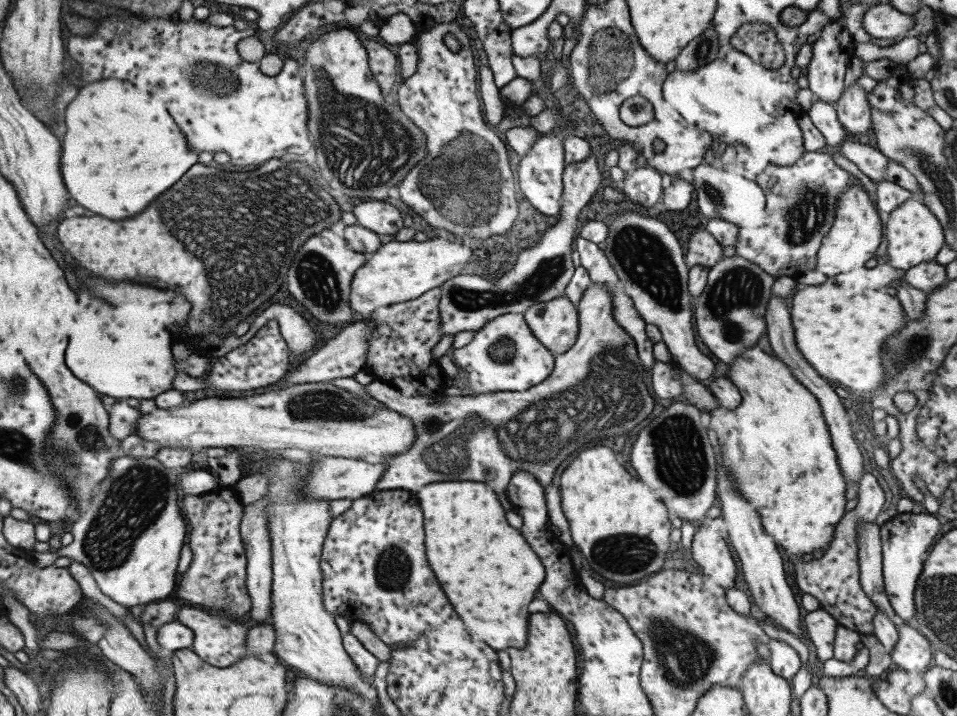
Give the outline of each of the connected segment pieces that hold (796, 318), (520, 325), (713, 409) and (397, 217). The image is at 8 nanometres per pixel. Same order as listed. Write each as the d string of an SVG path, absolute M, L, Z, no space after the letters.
M832 280L826 281L826 284L822 283L818 286L807 286L797 288L796 294L794 294L794 298L792 298L792 309L789 310L792 316L792 326L794 326L794 334L796 334L796 344L798 344L798 350L802 352L802 356L806 356L806 360L814 366L816 372L827 380L833 380L834 382L840 382L840 384L844 384L844 386L848 386L852 392L865 395L869 395L874 389L881 387L885 383L885 370L883 368L882 362L878 360L878 348L880 348L880 344L885 346L885 342L882 342L884 338L888 338L888 336L893 335L896 330L898 332L901 331L901 328L904 324L904 318L906 318L905 311L902 309L902 303L898 301L898 299L894 298L894 296L890 296L890 294L882 294L882 292L872 292L872 296L868 298L868 296L862 296L862 294L858 294L854 288L844 288L844 286L838 286L838 284L834 284Z
M505 315L475 331L473 339L461 349L453 349L452 355L462 377L459 384L472 396L528 390L548 378L555 363L555 356L532 334L526 322Z
M750 348L750 350L746 350L740 358L736 358L728 368L726 368L726 365L724 365L724 368L726 369L726 377L729 378L736 386L738 386L738 390L740 390L740 394L742 394L742 404L738 405L738 408L736 410L726 410L723 406L719 405L719 402L715 399L715 396L713 393L708 389L707 385L704 384L702 381L700 381L698 378L694 378L693 376L690 376L685 370L681 370L678 367L679 370L679 379L681 380L681 383L683 384L683 394L688 398L688 402L690 402L693 405L696 405L700 409L706 409L709 410L711 419L709 423L709 427L712 428L718 438L718 444L721 446L721 453L720 453L720 458L722 460L722 466L726 467L730 472L731 472L731 477L735 478L735 481L737 482L737 489L742 493L742 496L749 502L754 504L755 509L759 510L759 515L761 516L762 519L762 526L763 526L763 531L768 535L771 536L776 544L781 544L785 550L787 550L790 553L798 553L800 556L803 554L808 554L808 552L812 552L814 554L815 550L826 550L829 548L830 541L833 541L834 538L834 533L835 533L835 528L836 525L841 521L841 518L846 514L846 484L847 482L845 481L845 478L842 476L842 471L841 471L841 466L838 464L838 459L837 459L837 454L835 453L834 450L834 444L832 443L832 439L830 439L830 433L828 430L828 425L826 424L825 418L823 417L823 412L821 411L821 406L820 403L818 402L818 399L808 390L803 384L800 384L796 378L794 378L794 374L792 374L792 370L776 356L776 354L760 354L760 356L756 356L756 352L754 352L754 348Z
M368 200L364 204L358 204L352 212L356 216L357 225L378 235L395 235L398 230L404 228L404 209L386 200Z

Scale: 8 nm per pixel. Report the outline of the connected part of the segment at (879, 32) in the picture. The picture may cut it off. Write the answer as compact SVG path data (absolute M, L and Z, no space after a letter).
M878 3L865 11L862 24L870 36L889 38L896 43L908 36L908 30L914 26L914 17L902 14L890 3Z

